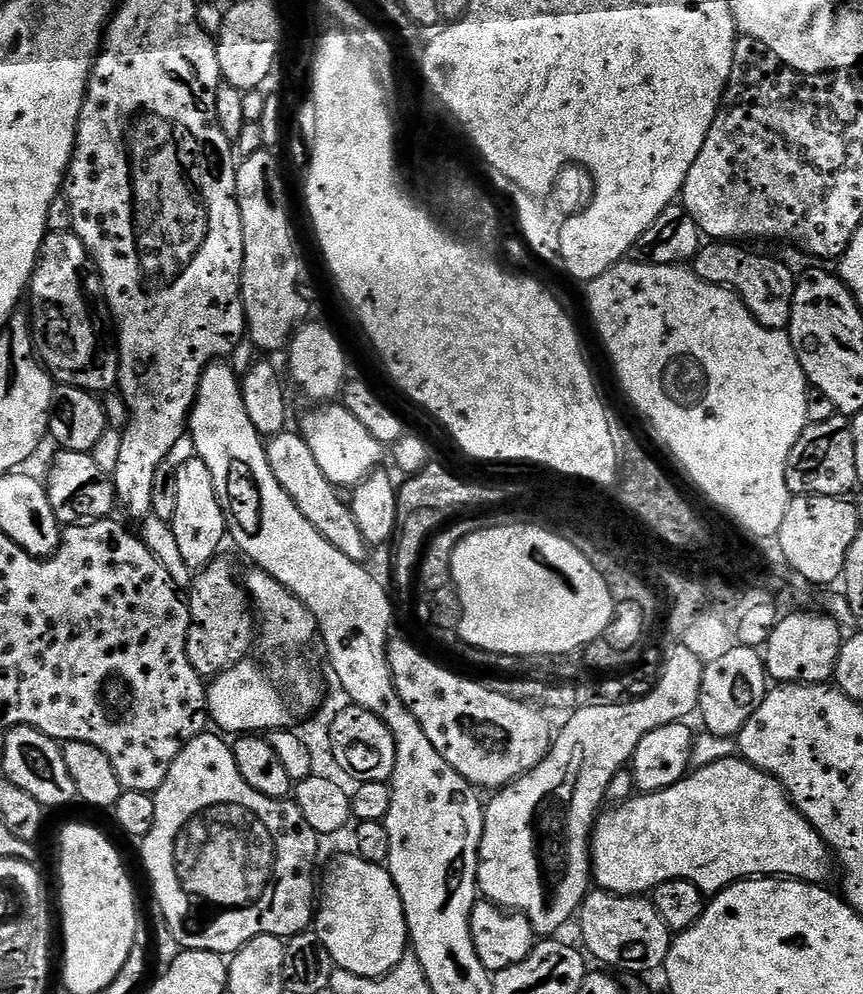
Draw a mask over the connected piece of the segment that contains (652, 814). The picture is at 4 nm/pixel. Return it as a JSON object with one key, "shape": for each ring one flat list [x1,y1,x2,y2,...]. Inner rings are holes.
{"shape":[[731,758,716,761,704,767,697,767,689,771,687,776,683,776,677,784,670,786,666,790,657,792,645,792,633,795,624,804,618,804,601,811,596,818,596,826,592,829,592,878,597,889,613,892,615,896,644,896,651,893,662,882,671,880,685,880,705,894,715,894,724,888,729,888,731,884,737,884,740,880,755,880,757,878,783,878,786,880,803,880,809,886,820,886,825,882,828,871,834,868,834,860,828,851,827,844,824,843,815,830,810,826,810,822,796,808,788,798,788,793,776,781,775,776,767,776,760,768,749,764,743,758]]}

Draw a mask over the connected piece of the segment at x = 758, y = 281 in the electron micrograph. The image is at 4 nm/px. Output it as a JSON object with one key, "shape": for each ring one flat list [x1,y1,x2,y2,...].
{"shape":[[736,242,705,243,690,261,690,267,698,278,702,278,702,282,729,288,736,293,762,326,787,329,794,302,797,273,792,273,782,261,775,260,772,256,759,256,758,253,747,252,744,248,747,247]]}

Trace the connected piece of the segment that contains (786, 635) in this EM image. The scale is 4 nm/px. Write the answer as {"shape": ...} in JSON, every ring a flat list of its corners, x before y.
{"shape":[[792,610,792,613,781,615,774,626,767,644,762,649,764,666,773,681,780,684,827,684,835,677,836,659,842,643,842,628,829,616,820,615,811,610]]}

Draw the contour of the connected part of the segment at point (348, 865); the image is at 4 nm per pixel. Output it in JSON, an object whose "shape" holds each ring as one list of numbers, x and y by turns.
{"shape":[[349,854,349,856,340,856,328,868,328,873,323,873,322,883,318,888,318,907,314,913,314,931,316,936,322,942,322,946,326,946,326,950,330,950,330,958,335,967,342,970,350,970,350,974,358,974,366,978,374,978,375,976,384,976,390,970,394,970,394,966,398,966,398,962,404,957,404,953,409,951,410,941,408,939,408,923,404,917,404,907,402,906,402,898,398,894,398,890,392,881,392,875,388,872,387,867,383,864,375,864,374,862,366,862,361,856]]}

